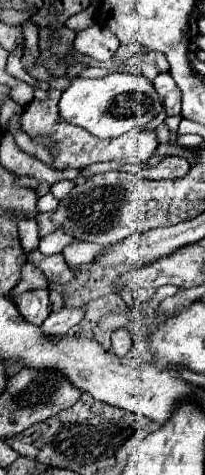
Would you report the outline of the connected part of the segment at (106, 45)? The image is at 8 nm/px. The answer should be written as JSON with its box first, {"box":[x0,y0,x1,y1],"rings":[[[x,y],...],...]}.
{"box":[75,23,119,63],"rings":[[[95,23],[75,37],[75,49],[99,63],[107,63],[119,49],[119,39],[101,23]]]}

